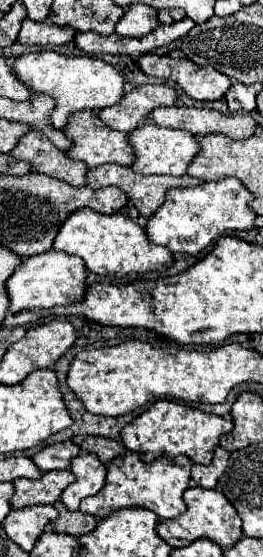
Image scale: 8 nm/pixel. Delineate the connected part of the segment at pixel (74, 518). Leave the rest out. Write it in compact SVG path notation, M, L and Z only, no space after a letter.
M56 501L54 507L58 509L60 515L58 519L54 519L54 523L50 523L50 529L56 533L68 533L68 535L80 537L90 533L98 525L98 519L94 515L88 515L82 511L68 511L62 501Z

